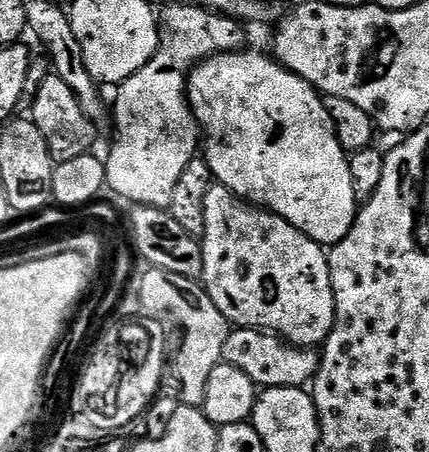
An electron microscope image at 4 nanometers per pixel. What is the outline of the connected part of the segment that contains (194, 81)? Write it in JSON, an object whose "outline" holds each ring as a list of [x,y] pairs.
{"outline":[[[246,53],[215,54],[214,57],[207,58],[206,61],[195,66],[194,71],[190,74],[188,83],[190,106],[194,110],[194,118],[204,135],[204,157],[208,168],[214,173],[215,183],[228,188],[238,198],[245,198],[247,202],[263,210],[269,210],[272,214],[279,214],[284,220],[288,220],[288,224],[292,224],[324,248],[337,246],[340,240],[344,240],[344,236],[348,236],[354,218],[358,215],[360,203],[356,200],[356,192],[352,192],[352,172],[350,171],[348,151],[344,149],[336,136],[336,128],[330,115],[329,105],[312,84],[308,84],[300,76],[293,74],[291,70],[283,68],[269,53],[266,53],[267,55]]]}

